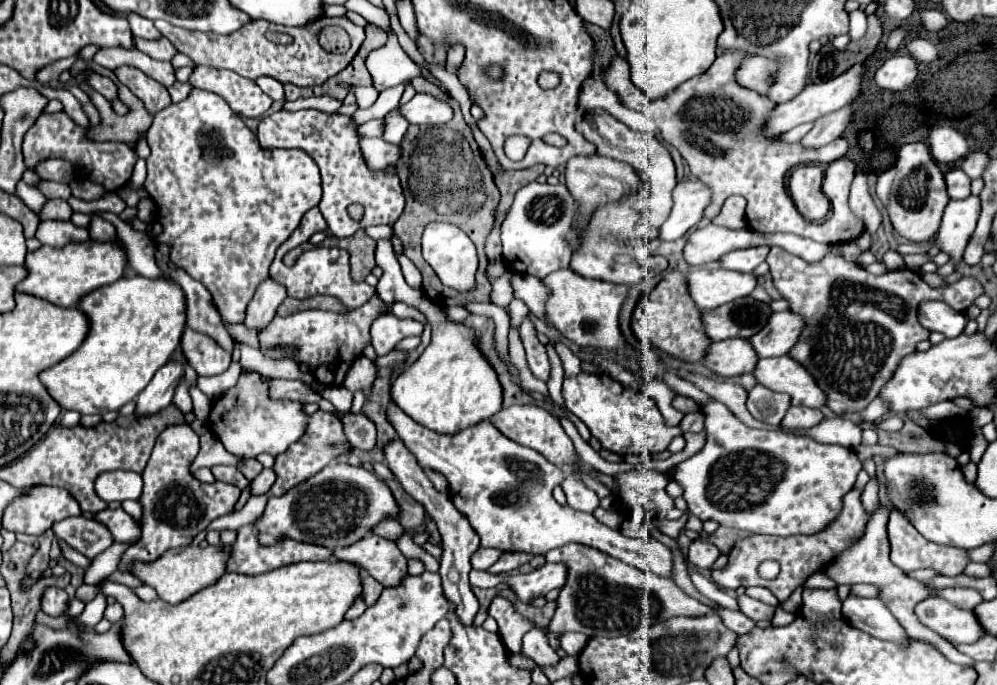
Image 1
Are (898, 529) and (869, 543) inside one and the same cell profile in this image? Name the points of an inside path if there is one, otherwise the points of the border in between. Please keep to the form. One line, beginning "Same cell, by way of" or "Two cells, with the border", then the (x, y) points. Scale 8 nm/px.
Two cells, with the border (890, 513), (886, 526), (890, 543), (890, 558), (900, 570), (908, 573)

